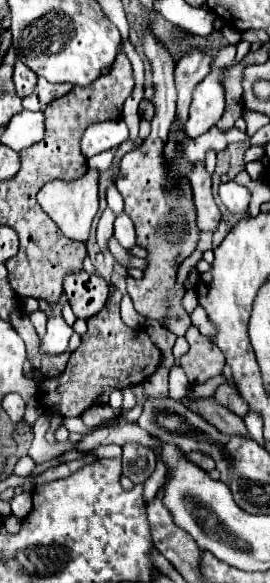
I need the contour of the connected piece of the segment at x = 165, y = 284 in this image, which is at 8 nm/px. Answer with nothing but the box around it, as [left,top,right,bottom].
[115,30,199,336]

